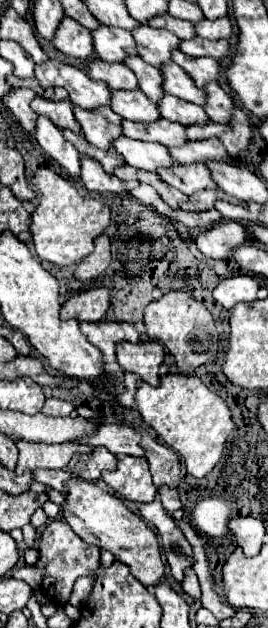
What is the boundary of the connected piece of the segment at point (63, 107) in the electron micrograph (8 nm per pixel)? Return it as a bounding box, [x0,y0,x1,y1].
[31,96,81,134]

